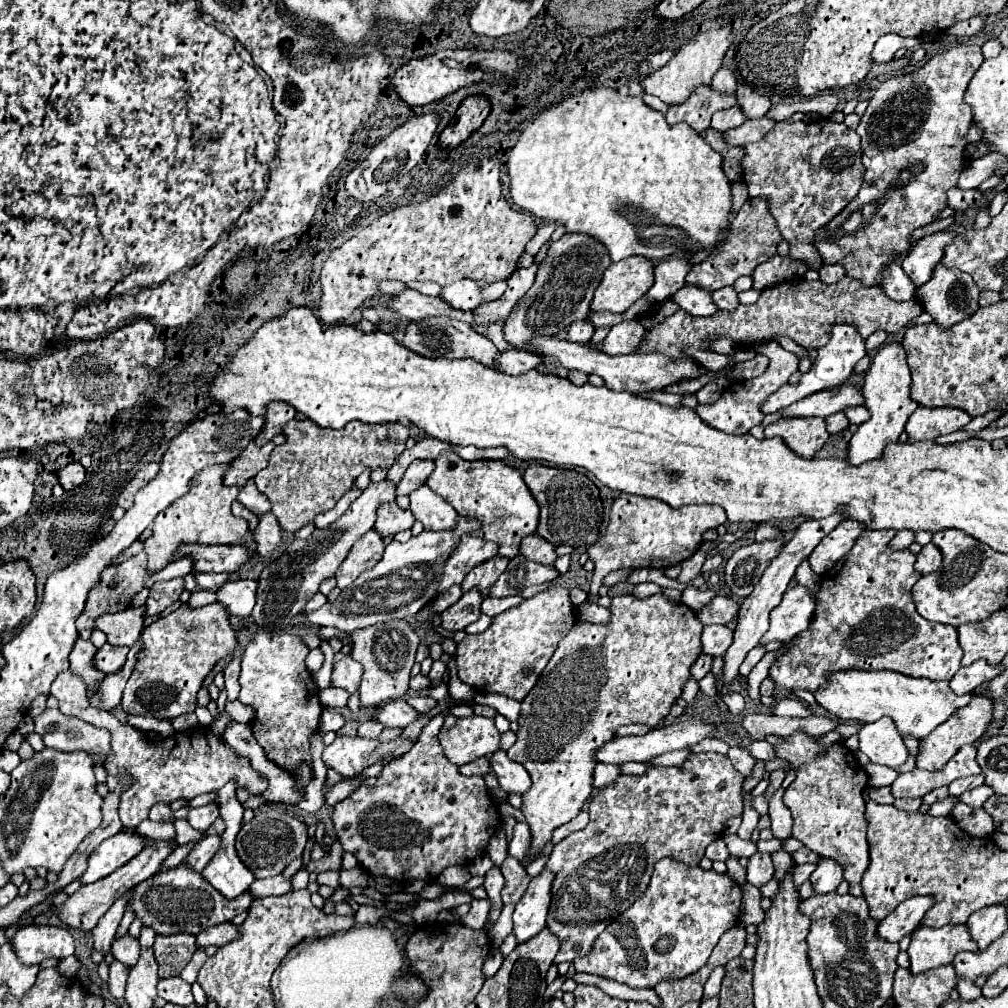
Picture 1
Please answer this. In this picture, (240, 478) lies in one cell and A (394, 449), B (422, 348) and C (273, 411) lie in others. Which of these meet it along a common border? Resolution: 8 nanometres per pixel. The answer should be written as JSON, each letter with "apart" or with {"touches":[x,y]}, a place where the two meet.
{"A":{"touches":[266,465]},"B":"apart","C":{"touches":[261,444]}}

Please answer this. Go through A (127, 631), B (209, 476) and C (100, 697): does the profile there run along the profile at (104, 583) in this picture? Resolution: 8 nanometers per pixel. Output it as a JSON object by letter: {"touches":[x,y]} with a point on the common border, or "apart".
{"A":{"touches":[109,612]},"B":{"touches":[147,560]},"C":"apart"}

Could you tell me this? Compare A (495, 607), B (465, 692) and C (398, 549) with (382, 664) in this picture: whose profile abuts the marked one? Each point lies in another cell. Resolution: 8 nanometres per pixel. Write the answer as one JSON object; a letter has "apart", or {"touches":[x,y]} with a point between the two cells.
{"A":"apart","B":"apart","C":{"touches":[380,622]}}

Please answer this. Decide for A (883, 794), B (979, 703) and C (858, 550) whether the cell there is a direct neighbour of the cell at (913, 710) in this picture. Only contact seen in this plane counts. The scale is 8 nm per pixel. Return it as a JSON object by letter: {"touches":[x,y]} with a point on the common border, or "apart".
{"A":"apart","B":{"touches":[949,716]},"C":{"touches":[880,670]}}

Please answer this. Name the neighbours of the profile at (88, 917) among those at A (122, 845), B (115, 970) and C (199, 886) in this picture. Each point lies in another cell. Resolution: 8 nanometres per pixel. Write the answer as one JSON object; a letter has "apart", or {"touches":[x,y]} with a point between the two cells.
{"A":{"touches":[114,871]},"B":"apart","C":{"touches":[146,879]}}

